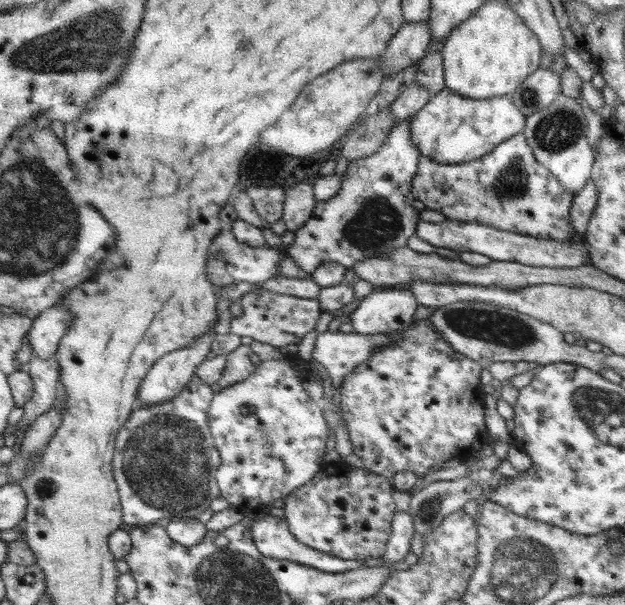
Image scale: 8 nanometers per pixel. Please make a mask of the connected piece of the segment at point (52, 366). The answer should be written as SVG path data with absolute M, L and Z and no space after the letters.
M57 352L46 359L33 355L28 365L28 372L34 380L34 395L24 405L24 414L19 421L22 428L34 425L40 415L48 412L60 392L60 361Z

